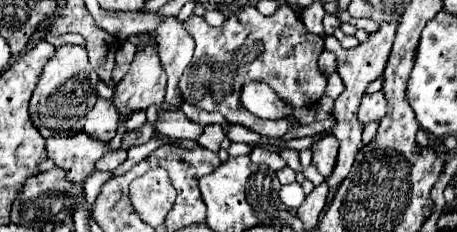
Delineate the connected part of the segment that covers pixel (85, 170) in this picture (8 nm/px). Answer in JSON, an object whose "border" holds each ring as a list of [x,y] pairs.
{"border":[[[83,132],[69,138],[47,138],[45,148],[47,158],[51,158],[55,166],[65,172],[67,180],[77,186],[83,186],[85,178],[93,174],[95,162],[109,152],[105,142],[93,140]]]}

